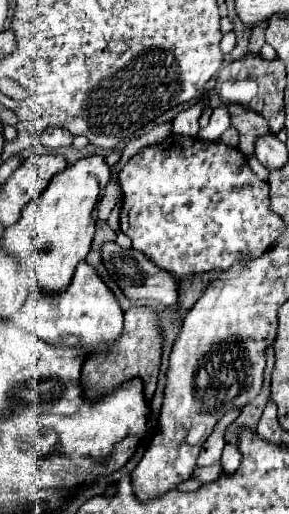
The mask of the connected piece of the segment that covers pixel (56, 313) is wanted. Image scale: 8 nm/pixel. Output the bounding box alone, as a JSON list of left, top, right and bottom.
[19,261,123,357]

